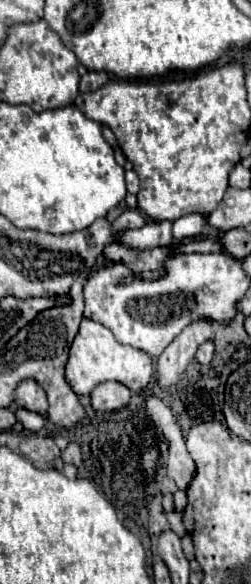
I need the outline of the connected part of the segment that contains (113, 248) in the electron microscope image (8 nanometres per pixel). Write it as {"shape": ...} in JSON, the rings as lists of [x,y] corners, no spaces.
{"shape":[[[109,244],[105,248],[105,258],[113,260],[113,262],[121,262],[125,264],[135,278],[141,280],[161,280],[165,278],[165,262],[167,258],[173,256],[173,252],[165,246],[157,246],[157,248],[129,248],[129,246],[121,246],[121,244]]]}

